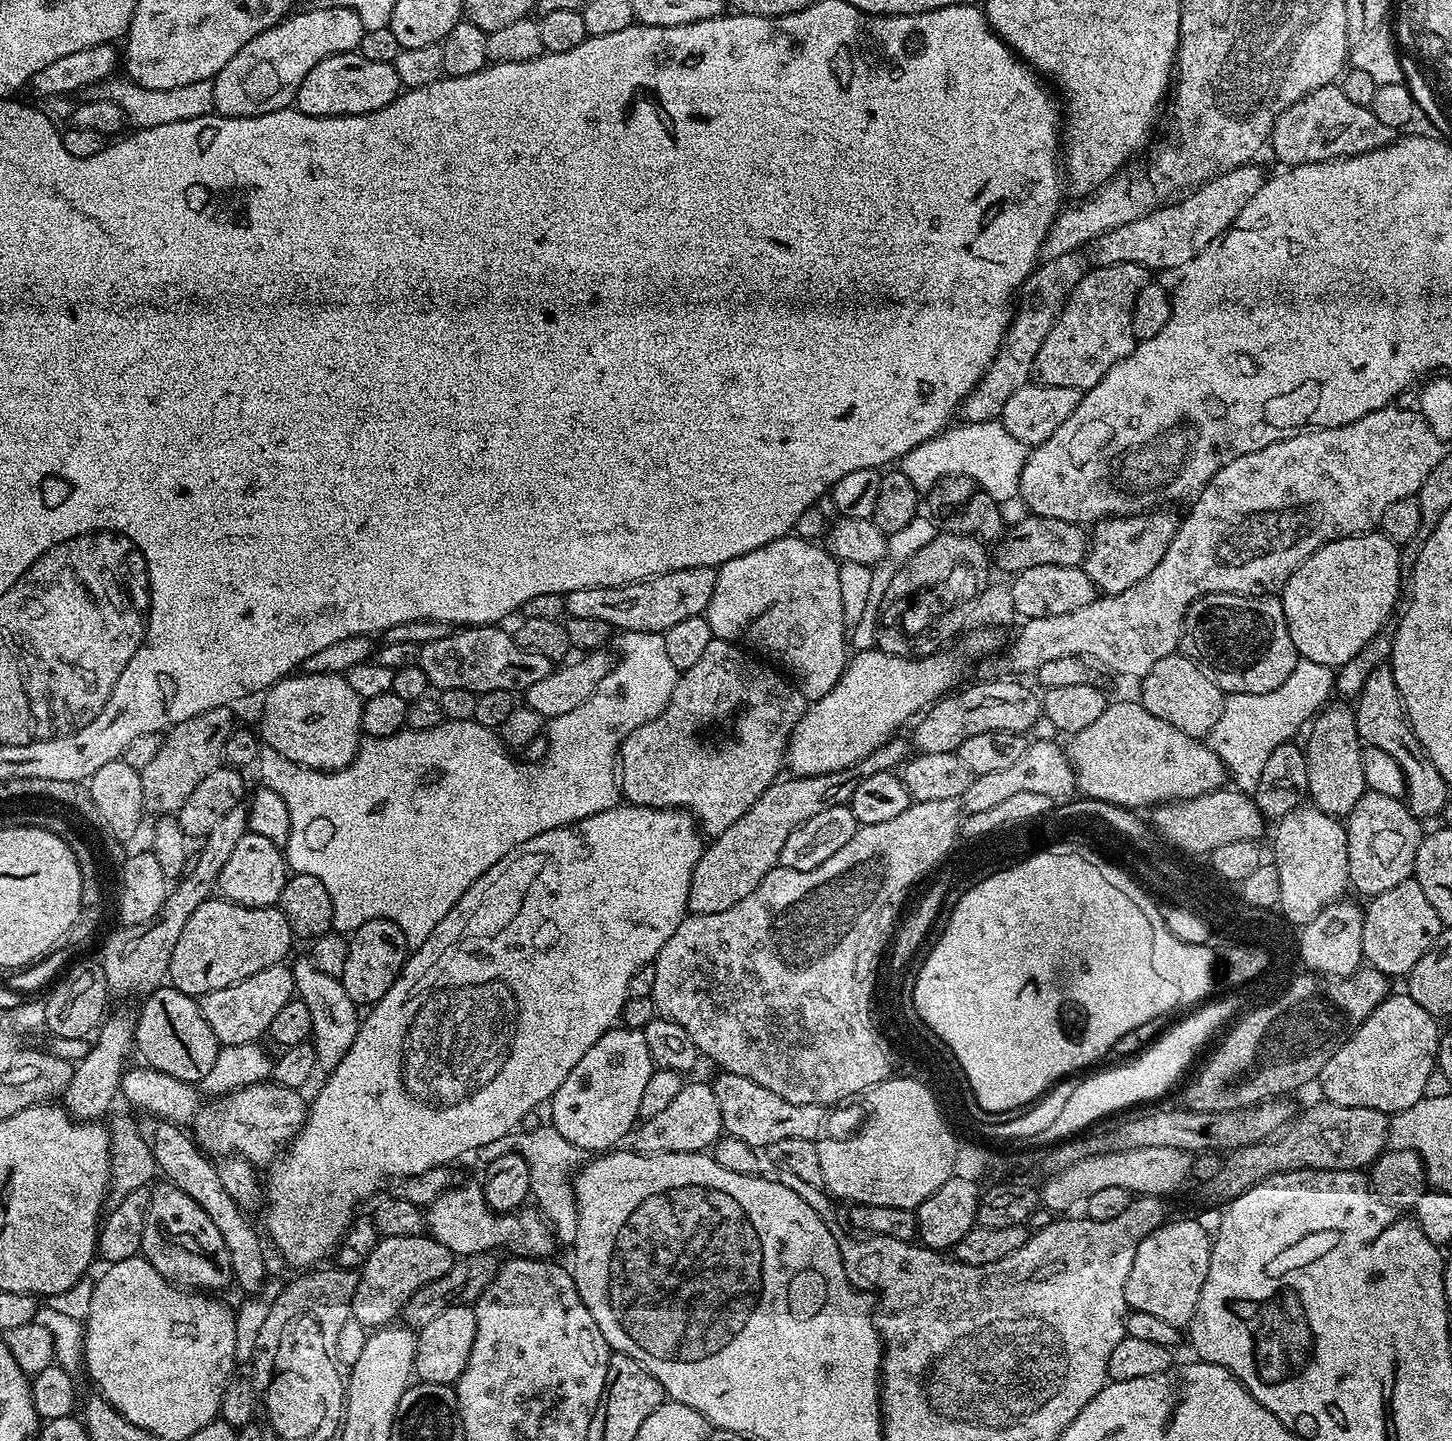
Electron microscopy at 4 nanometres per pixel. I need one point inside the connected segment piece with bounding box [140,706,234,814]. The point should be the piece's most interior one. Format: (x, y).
(188, 751)

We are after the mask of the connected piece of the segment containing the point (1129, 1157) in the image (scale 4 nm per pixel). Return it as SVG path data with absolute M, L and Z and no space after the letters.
M1146 1146L1142 1150L1118 1150L1110 1154L1096 1154L1094 1158L1084 1158L1082 1162L1074 1162L1074 1166L1068 1166L1066 1170L1051 1173L1045 1182L1044 1188L1039 1189L1043 1207L1049 1208L1052 1214L1064 1214L1071 1204L1079 1205L1090 1198L1090 1194L1095 1194L1097 1190L1103 1190L1109 1186L1119 1186L1127 1192L1136 1196L1159 1196L1168 1198L1171 1192L1176 1192L1180 1188L1183 1180L1189 1179L1193 1157L1184 1152L1181 1148L1171 1148L1170 1146Z

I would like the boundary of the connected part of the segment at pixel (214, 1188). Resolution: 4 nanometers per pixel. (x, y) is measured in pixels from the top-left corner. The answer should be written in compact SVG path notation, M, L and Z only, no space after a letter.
M141 1115L138 1120L140 1133L154 1154L156 1167L165 1181L171 1182L182 1189L206 1214L210 1214L210 1222L218 1226L218 1234L222 1234L222 1242L226 1242L226 1250L230 1250L230 1266L235 1283L240 1283L242 1293L256 1293L263 1286L269 1275L268 1264L264 1261L264 1248L260 1245L260 1236L252 1229L249 1217L237 1204L233 1196L226 1190L220 1177L219 1167L202 1151L191 1135L184 1133L181 1125L173 1124L160 1116Z

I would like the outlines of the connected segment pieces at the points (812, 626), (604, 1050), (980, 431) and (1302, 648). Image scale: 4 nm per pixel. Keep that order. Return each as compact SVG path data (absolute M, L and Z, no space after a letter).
M796 534L784 536L781 540L770 542L758 550L750 550L750 554L742 554L738 558L730 558L730 562L726 562L716 568L714 594L710 594L710 602L708 603L706 615L713 637L717 640L729 640L731 644L739 644L745 649L759 654L765 661L771 662L781 669L788 668L789 673L787 672L787 675L791 677L796 687L799 688L805 701L811 702L822 698L835 686L838 678L844 673L845 664L850 659L849 653L844 653L844 644L846 648L846 631L843 620L841 584L838 582L839 568L840 565L837 559L825 547L811 540L801 540L799 535Z
M613 1026L606 1034L602 1034L602 1038L598 1038L598 1042L594 1042L594 1046L590 1046L590 1050L586 1050L586 1054L582 1054L578 1066L574 1066L570 1074L566 1074L566 1082L562 1082L562 1086L558 1086L558 1090L552 1095L550 1101L551 1127L556 1128L558 1134L562 1134L566 1142L579 1148L581 1153L603 1154L615 1149L619 1145L616 1143L624 1135L627 1137L637 1127L640 1116L638 1106L642 1102L646 1082L650 1082L653 1071L650 1046L646 1046L643 1031L638 1028Z
M999 419L987 420L986 422L960 422L960 425L950 426L943 432L939 432L934 438L914 446L912 450L905 453L898 461L898 471L906 474L910 482L914 482L917 492L921 494L928 493L934 484L941 478L949 476L965 476L973 481L975 487L981 492L985 492L989 498L997 502L1005 502L1011 496L1017 495L1020 487L1020 475L1022 466L1028 459L1029 449L1018 438L1014 438L1005 430L1004 425Z
M1379 531L1364 532L1361 536L1343 536L1341 540L1331 540L1314 550L1314 554L1306 557L1289 574L1282 589L1286 626L1297 653L1310 662L1322 662L1322 666L1339 670L1393 619L1392 611L1400 596L1400 579L1400 548Z

